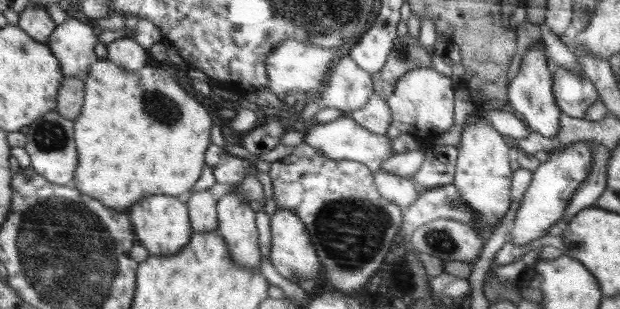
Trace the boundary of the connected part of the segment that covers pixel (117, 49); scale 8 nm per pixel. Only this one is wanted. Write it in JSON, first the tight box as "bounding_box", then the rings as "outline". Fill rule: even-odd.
{"bounding_box":[107,36,147,70],"outline":[[[124,36],[107,45],[107,57],[121,68],[141,70],[147,63],[147,53],[133,37]]]}

